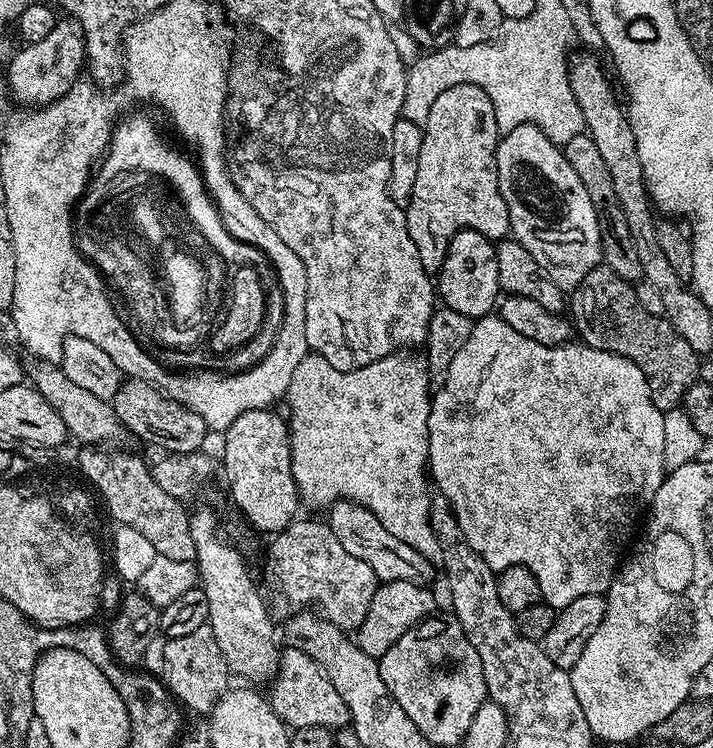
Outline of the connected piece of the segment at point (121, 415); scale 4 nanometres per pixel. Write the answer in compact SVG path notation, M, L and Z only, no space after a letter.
M125 379L110 403L121 425L128 427L129 424L132 428L141 428L142 431L149 432L168 454L199 453L196 451L203 446L204 439L210 436L206 422L194 409L172 399L169 393L160 391L145 380Z

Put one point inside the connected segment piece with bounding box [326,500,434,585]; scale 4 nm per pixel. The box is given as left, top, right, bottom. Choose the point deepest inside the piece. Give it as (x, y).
(361, 533)

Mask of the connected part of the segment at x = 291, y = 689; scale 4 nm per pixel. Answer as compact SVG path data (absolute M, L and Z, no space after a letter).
M295 646L283 649L279 657L278 675L275 677L270 695L270 703L276 715L281 717L289 729L295 730L306 726L322 726L337 730L349 723L350 717L346 702L334 690L330 678L320 670L320 664L314 662L302 650Z

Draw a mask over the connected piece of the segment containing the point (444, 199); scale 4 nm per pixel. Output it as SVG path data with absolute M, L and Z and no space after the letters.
M473 84L447 88L438 98L434 98L422 131L424 137L422 150L418 154L418 175L414 178L414 194L404 217L410 238L414 238L414 246L418 246L418 258L422 258L422 266L428 273L436 274L444 265L444 256L456 234L469 228L489 238L507 237L510 232L510 214L506 210L506 198L502 198L502 190L498 186L496 147L500 144L502 133L494 118L494 106L481 88Z

